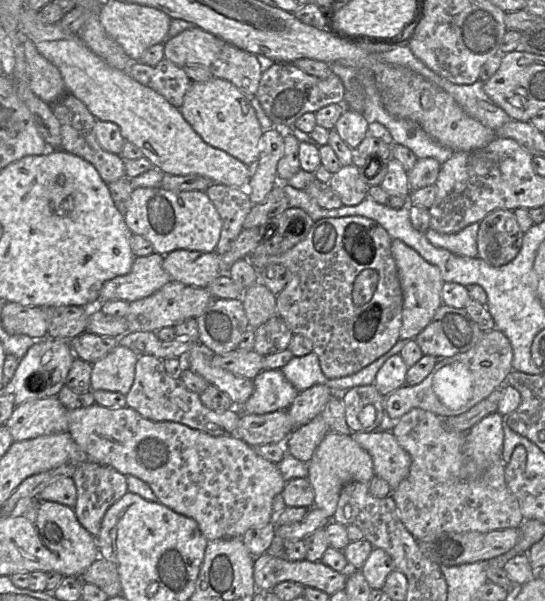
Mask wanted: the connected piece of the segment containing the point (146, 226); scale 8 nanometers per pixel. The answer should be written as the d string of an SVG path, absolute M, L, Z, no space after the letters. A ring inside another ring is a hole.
M161 187L134 188L124 213L126 225L153 245L155 253L165 256L178 250L214 252L220 239L222 221L206 191L174 192Z

